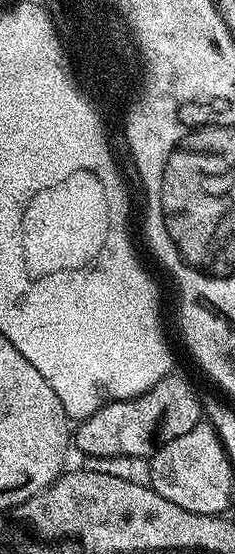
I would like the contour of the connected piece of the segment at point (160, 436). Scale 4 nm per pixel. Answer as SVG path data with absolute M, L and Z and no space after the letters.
M168 375L160 379L149 391L128 401L108 401L93 415L78 422L79 430L74 430L73 445L83 455L91 457L127 456L146 458L158 446L178 439L188 431L193 431L204 416L205 409L199 405L195 389L183 377Z

